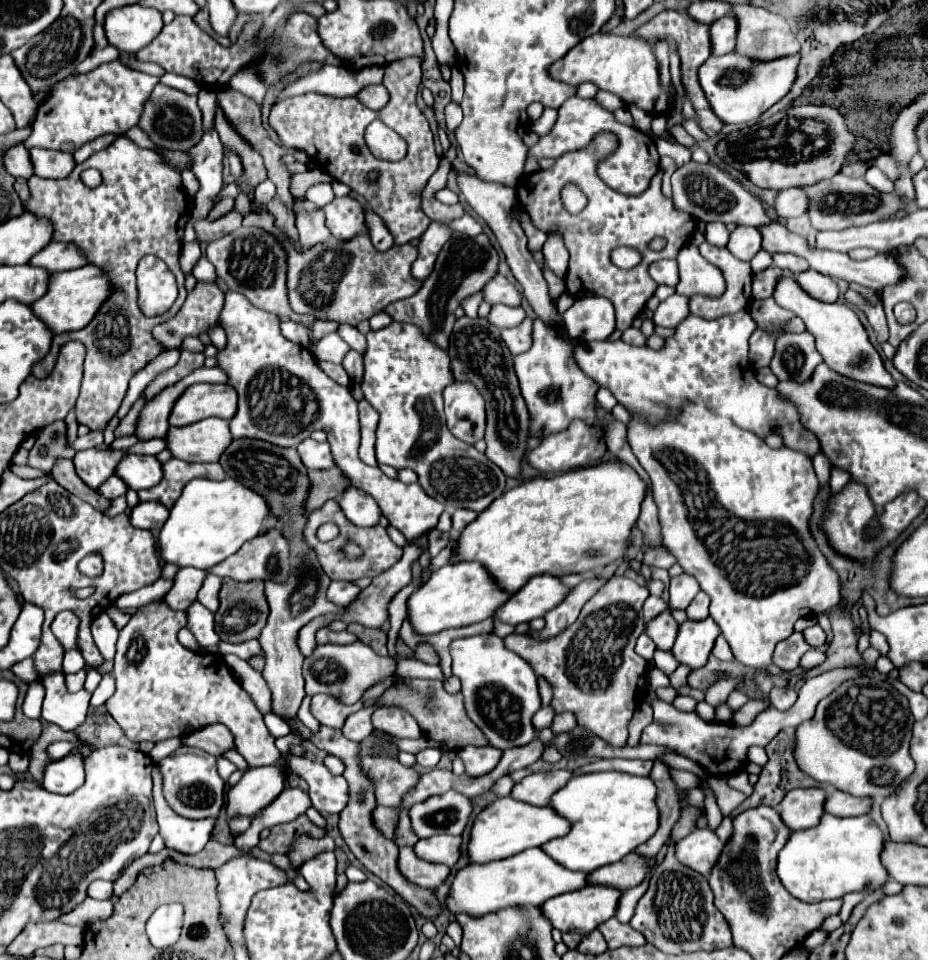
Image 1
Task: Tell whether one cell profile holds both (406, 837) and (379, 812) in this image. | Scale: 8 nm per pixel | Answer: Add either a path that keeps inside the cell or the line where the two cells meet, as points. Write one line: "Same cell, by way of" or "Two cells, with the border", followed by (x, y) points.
Two cells, with the border (395, 838), (396, 824), (399, 820), (399, 809)

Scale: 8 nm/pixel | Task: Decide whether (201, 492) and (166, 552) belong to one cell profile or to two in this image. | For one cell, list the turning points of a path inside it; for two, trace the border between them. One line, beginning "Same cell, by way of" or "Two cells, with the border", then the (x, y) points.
Same cell, by way of (196, 521), (169, 552)

